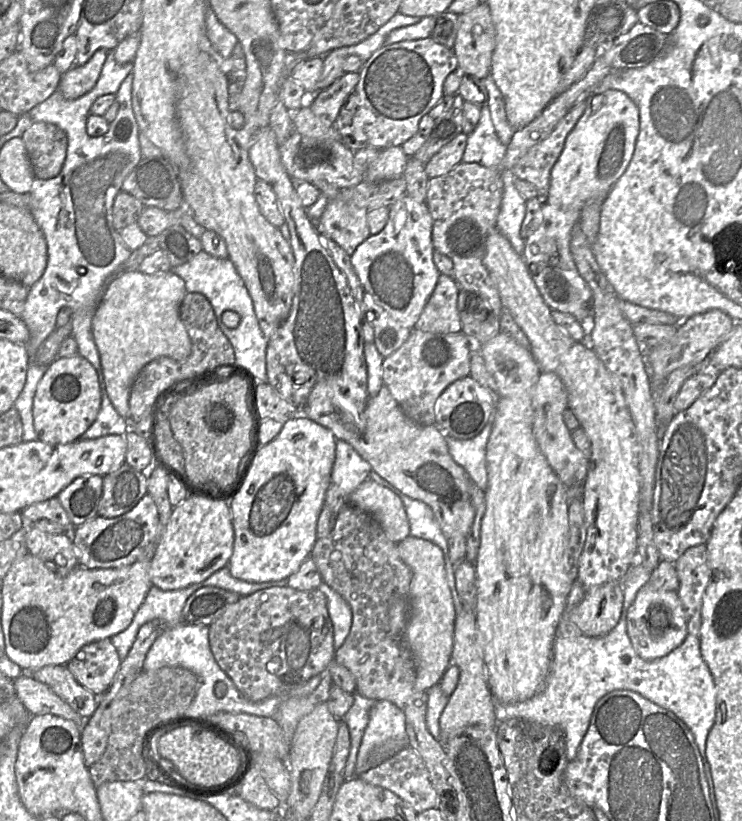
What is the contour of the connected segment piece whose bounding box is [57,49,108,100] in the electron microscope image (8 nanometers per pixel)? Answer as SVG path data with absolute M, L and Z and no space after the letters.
M99 49L85 64L74 65L61 75L57 90L64 98L77 99L95 86L107 58L107 53L108 51L105 49Z

